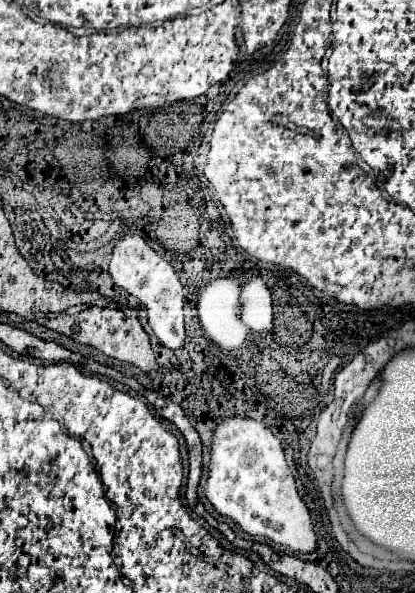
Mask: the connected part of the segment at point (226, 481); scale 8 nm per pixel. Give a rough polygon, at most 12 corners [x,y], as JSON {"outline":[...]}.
{"outline":[[217,424],[205,494],[247,534],[317,550],[281,442]]}

